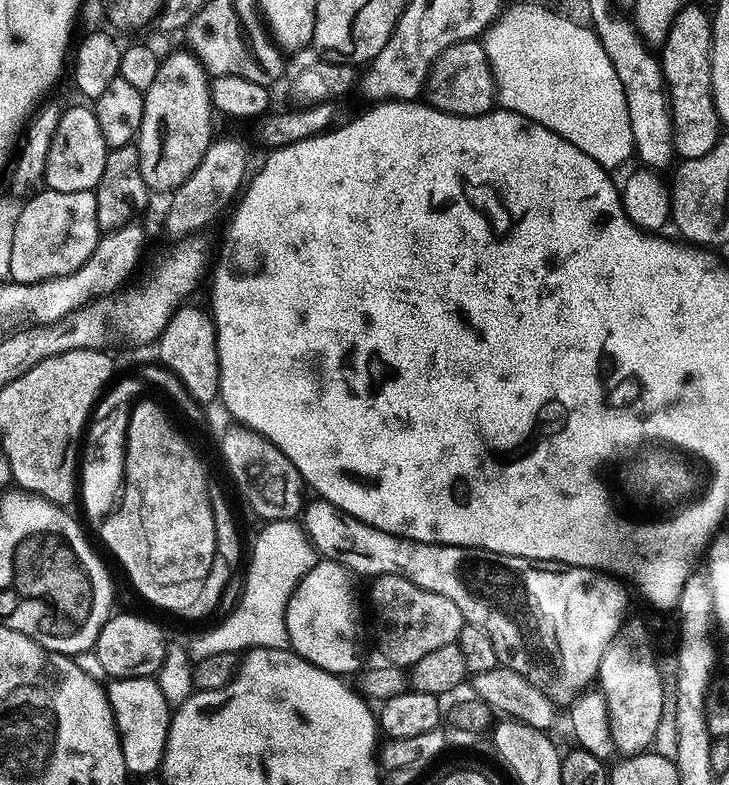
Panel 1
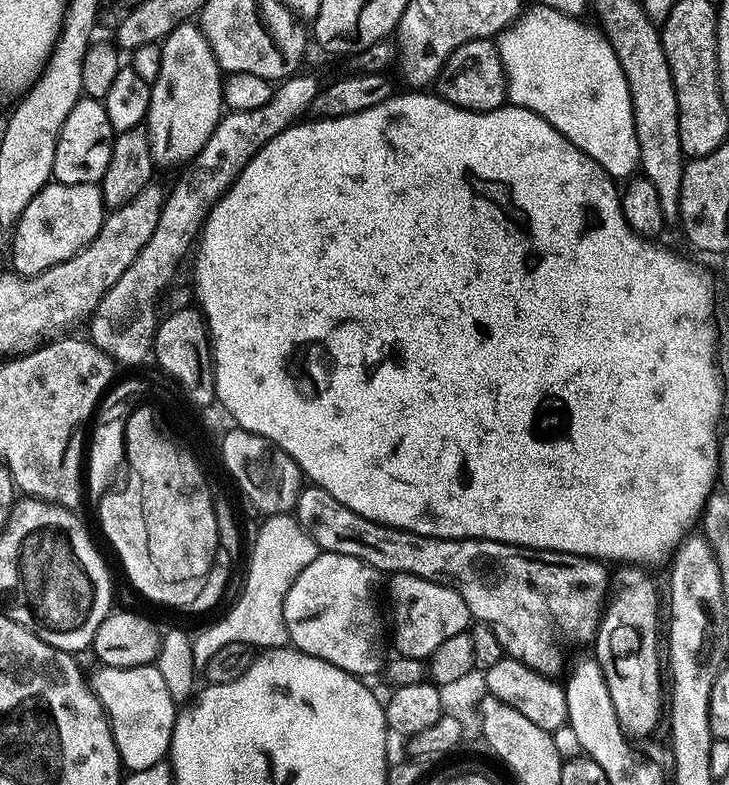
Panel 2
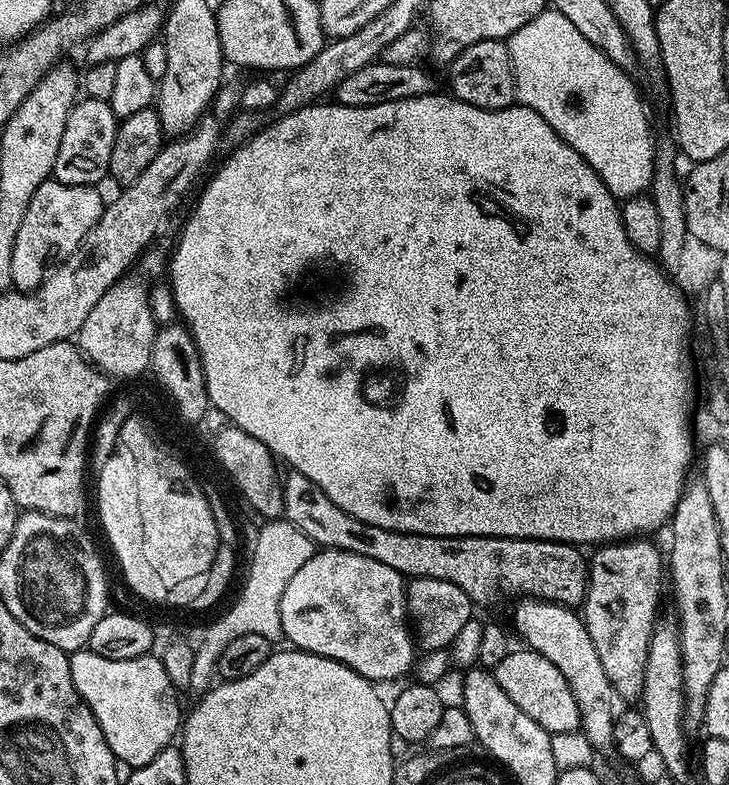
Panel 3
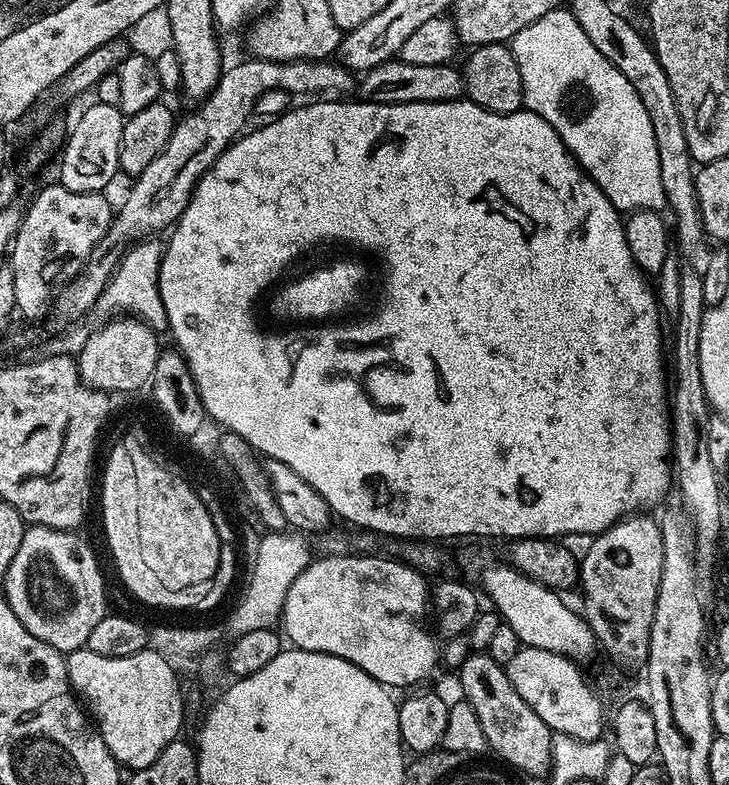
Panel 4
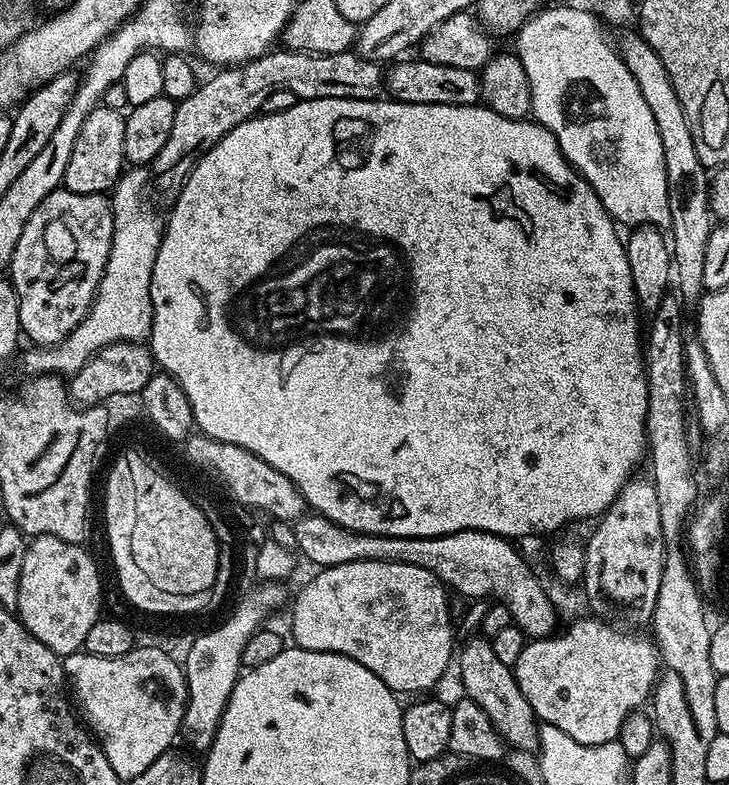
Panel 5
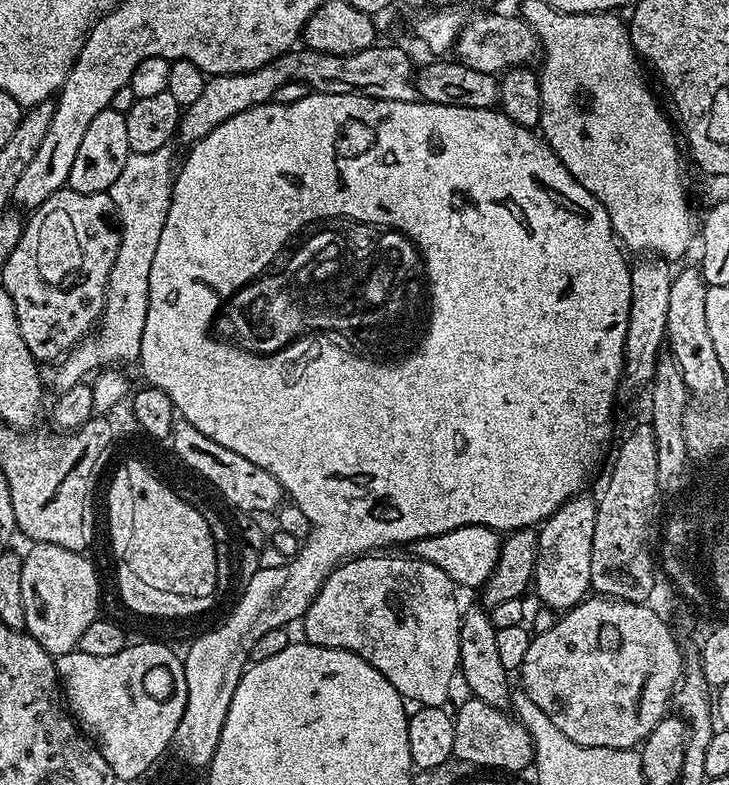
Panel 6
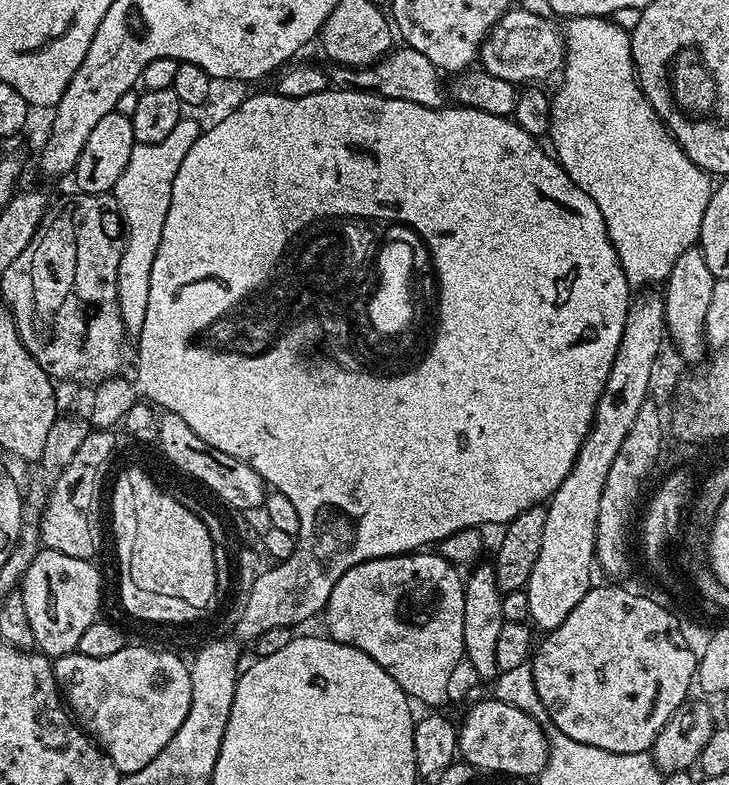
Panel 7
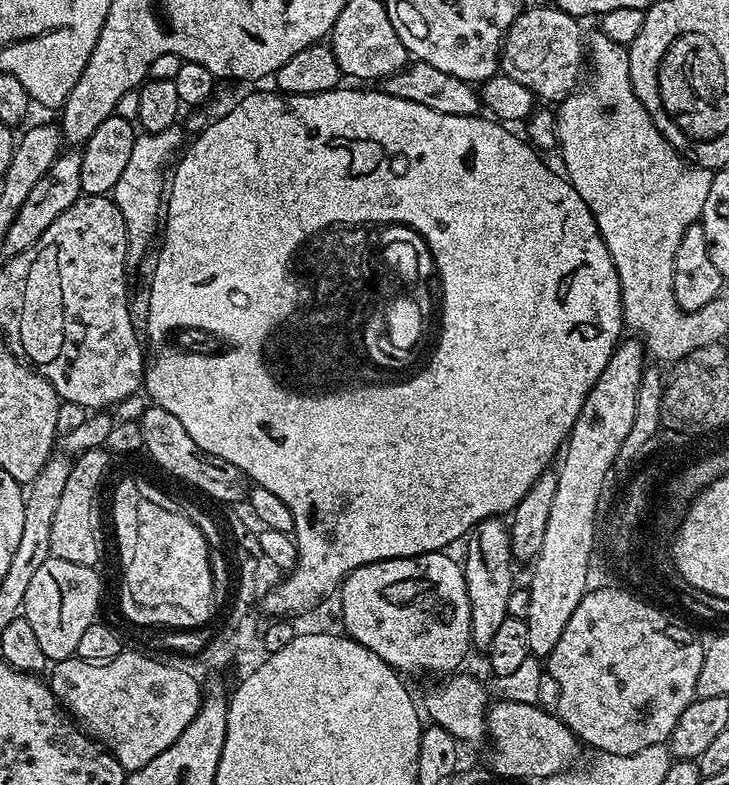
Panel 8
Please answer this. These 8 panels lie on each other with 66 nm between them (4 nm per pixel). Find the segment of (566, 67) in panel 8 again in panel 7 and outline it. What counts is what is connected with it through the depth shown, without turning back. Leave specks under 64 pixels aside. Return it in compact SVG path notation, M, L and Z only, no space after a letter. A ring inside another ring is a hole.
M509 7L482 42L479 67L494 74L494 78L502 78L517 86L540 86L551 76L559 77L564 67L564 38L561 29L555 28L552 22L549 17L530 14L525 8Z

